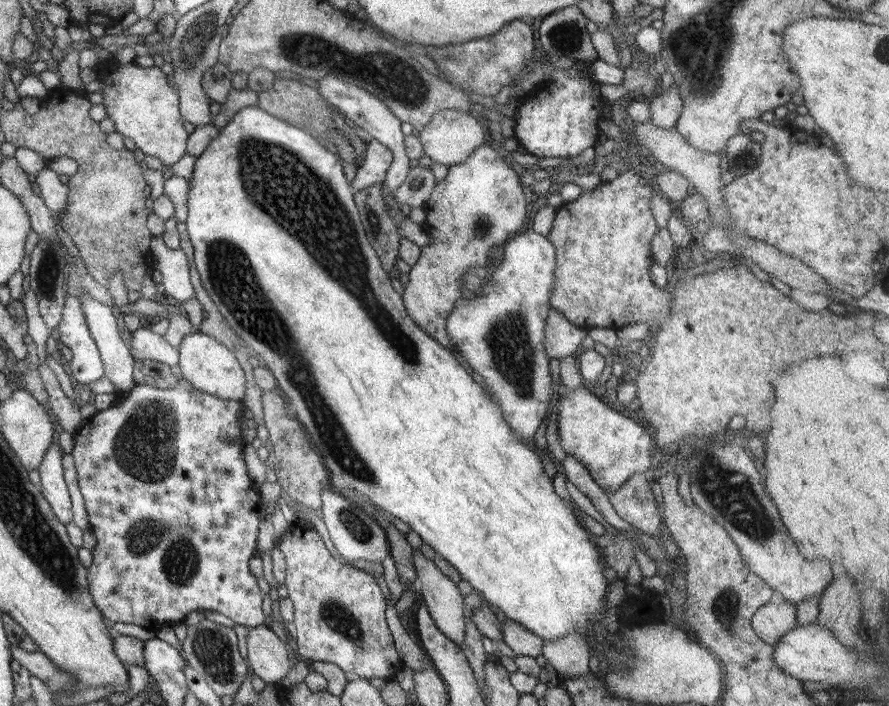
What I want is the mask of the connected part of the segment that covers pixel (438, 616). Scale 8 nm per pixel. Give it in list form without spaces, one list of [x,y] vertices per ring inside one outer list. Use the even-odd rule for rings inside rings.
[[[411,550],[411,560],[417,578],[417,590],[423,599],[423,605],[426,606],[431,620],[437,627],[437,630],[453,642],[453,645],[462,647],[464,637],[464,618],[461,611],[463,597],[459,594],[456,584],[448,577],[443,576],[441,572],[429,560],[426,560],[419,554],[419,550]]]

